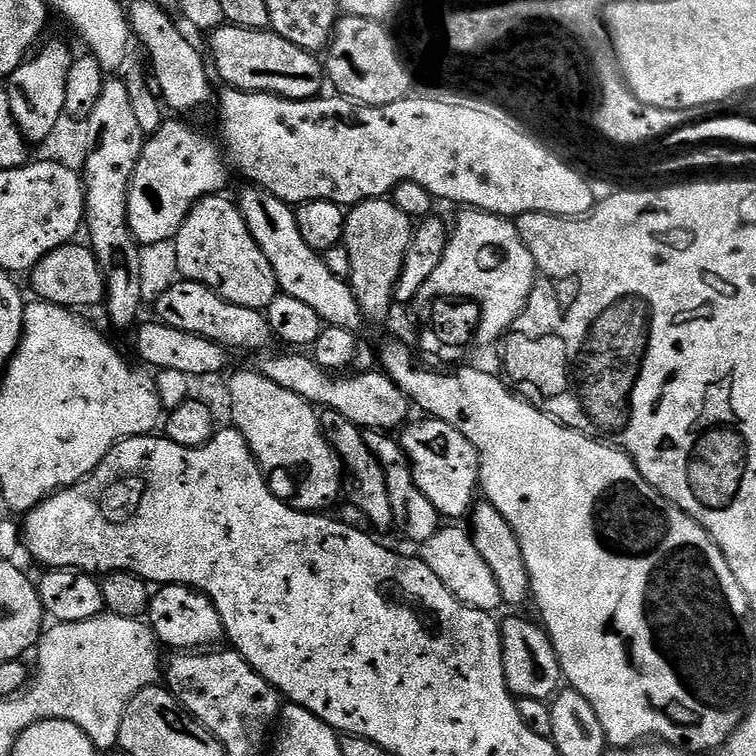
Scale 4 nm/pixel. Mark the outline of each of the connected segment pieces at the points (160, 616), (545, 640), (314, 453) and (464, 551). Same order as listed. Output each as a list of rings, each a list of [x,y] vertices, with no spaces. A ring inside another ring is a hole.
[[[166,584],[151,593],[146,613],[146,623],[157,641],[165,649],[180,654],[192,654],[197,650],[212,650],[219,640],[225,639],[222,618],[214,610],[214,602],[204,592],[187,588],[184,584]],[[168,647],[168,648],[167,648]]]
[[[512,614],[508,621],[500,624],[502,662],[508,690],[516,698],[547,701],[555,697],[562,684],[562,673],[556,651],[547,632],[535,619],[523,620],[516,615],[520,614]]]
[[[263,371],[256,372],[236,372],[232,376],[232,381],[228,384],[228,400],[232,403],[232,420],[231,423],[238,431],[246,438],[248,449],[252,452],[252,456],[256,459],[256,463],[261,469],[269,470],[268,468],[281,468],[284,472],[293,472],[296,475],[296,500],[294,504],[297,509],[305,512],[319,513],[321,510],[328,510],[328,507],[335,502],[336,499],[341,499],[342,496],[342,469],[340,460],[336,457],[336,451],[331,448],[326,442],[323,430],[320,429],[320,417],[317,409],[309,404],[307,400],[298,398],[298,394],[290,394],[290,390],[282,390],[282,386],[278,386],[278,382],[270,382],[270,378],[264,376]]]
[[[444,526],[434,534],[434,538],[427,540],[419,549],[418,556],[442,578],[442,586],[454,594],[454,598],[461,600],[463,604],[468,604],[472,608],[477,608],[483,612],[495,613],[496,607],[501,607],[502,601],[498,582],[494,582],[494,576],[490,574],[490,566],[478,554],[478,550],[472,544],[472,537],[467,531],[464,532],[460,526]]]

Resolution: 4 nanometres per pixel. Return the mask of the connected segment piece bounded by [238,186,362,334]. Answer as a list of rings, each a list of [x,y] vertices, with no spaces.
[[[244,186],[240,192],[240,200],[238,199],[238,207],[254,242],[258,242],[258,250],[266,254],[266,262],[270,262],[274,270],[277,289],[283,295],[298,298],[305,306],[311,306],[325,325],[344,327],[352,333],[359,333],[362,317],[351,283],[330,274],[323,255],[306,246],[306,241],[298,230],[293,205],[274,198],[274,194],[261,188]]]

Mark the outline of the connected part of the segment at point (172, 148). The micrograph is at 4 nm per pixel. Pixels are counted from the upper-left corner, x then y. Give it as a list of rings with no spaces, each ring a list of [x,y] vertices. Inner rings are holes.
[[[165,119],[159,131],[145,139],[134,170],[128,191],[128,221],[137,244],[141,246],[175,241],[188,211],[200,200],[223,193],[228,184],[228,168],[215,142],[180,120],[183,119]]]

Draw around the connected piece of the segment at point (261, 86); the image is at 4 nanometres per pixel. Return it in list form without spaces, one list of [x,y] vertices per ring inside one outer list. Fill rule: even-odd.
[[[225,26],[211,33],[214,72],[229,88],[243,92],[265,92],[284,100],[314,100],[326,88],[326,68],[313,53],[286,42],[278,33],[258,28]]]

